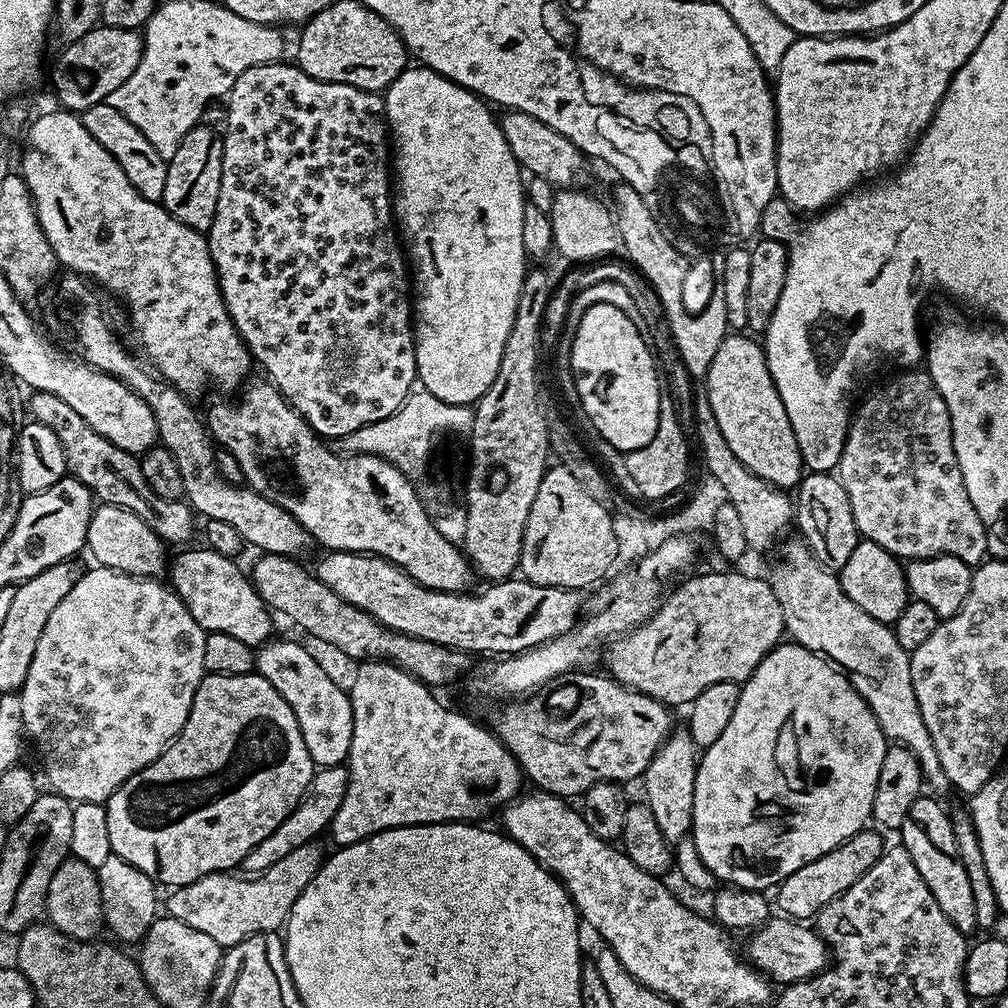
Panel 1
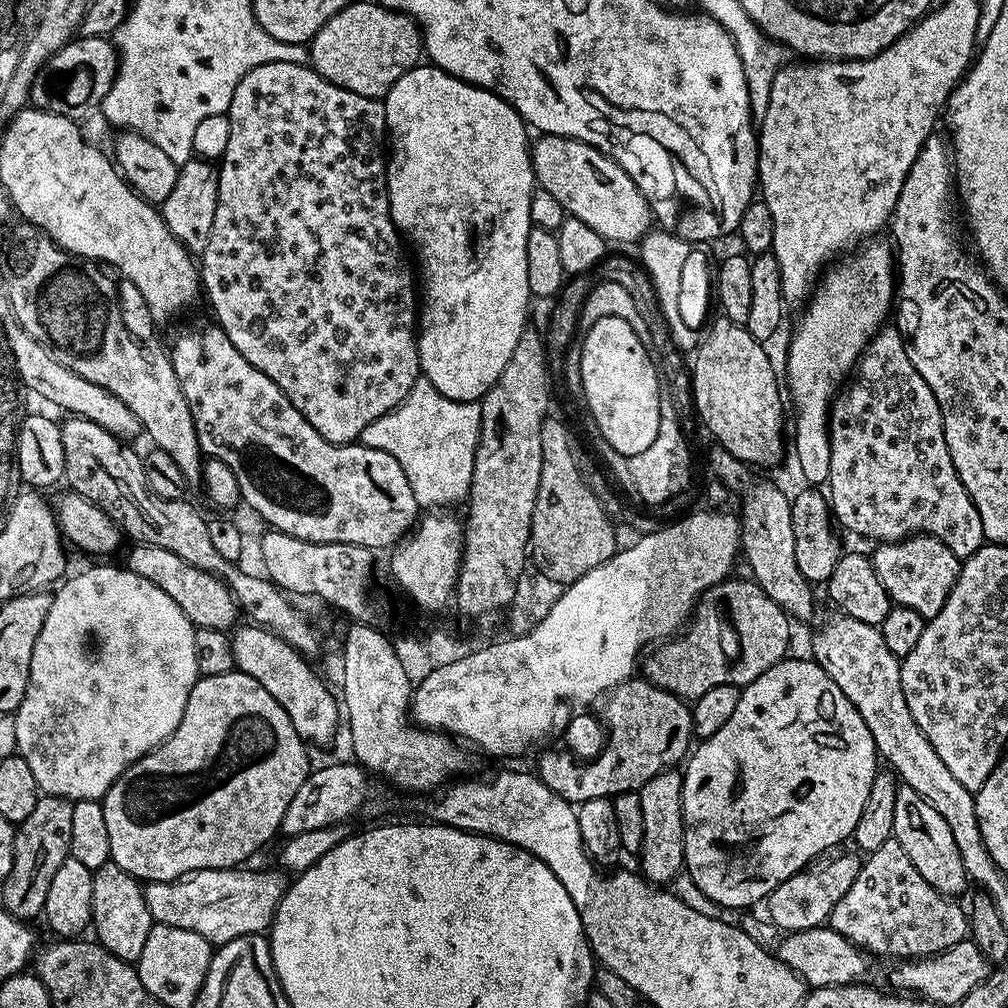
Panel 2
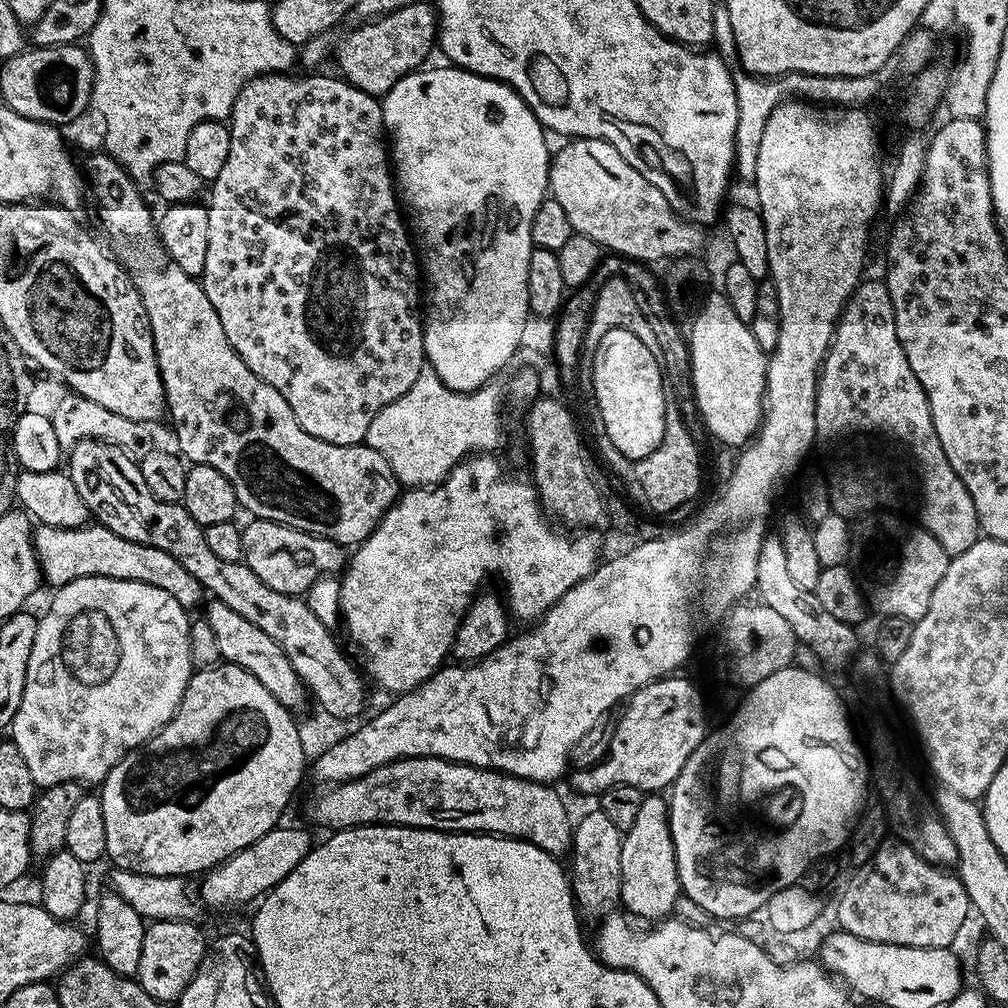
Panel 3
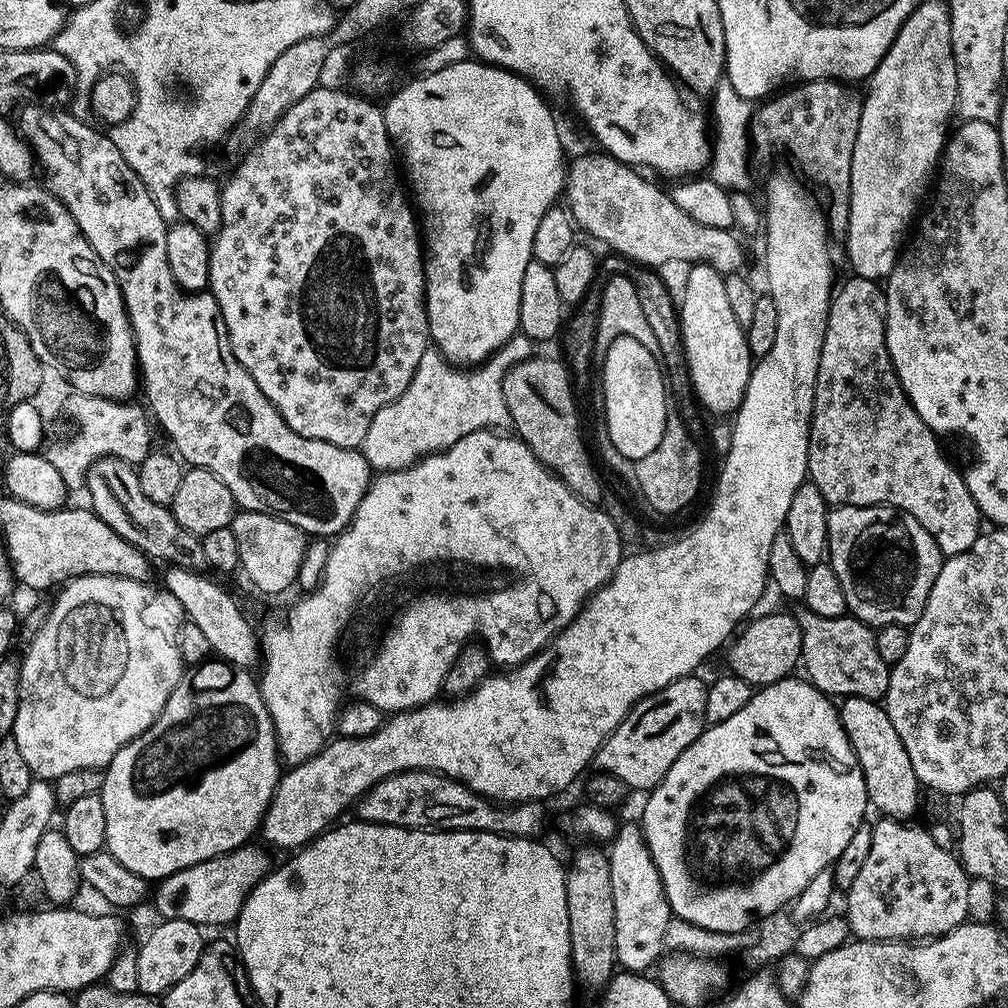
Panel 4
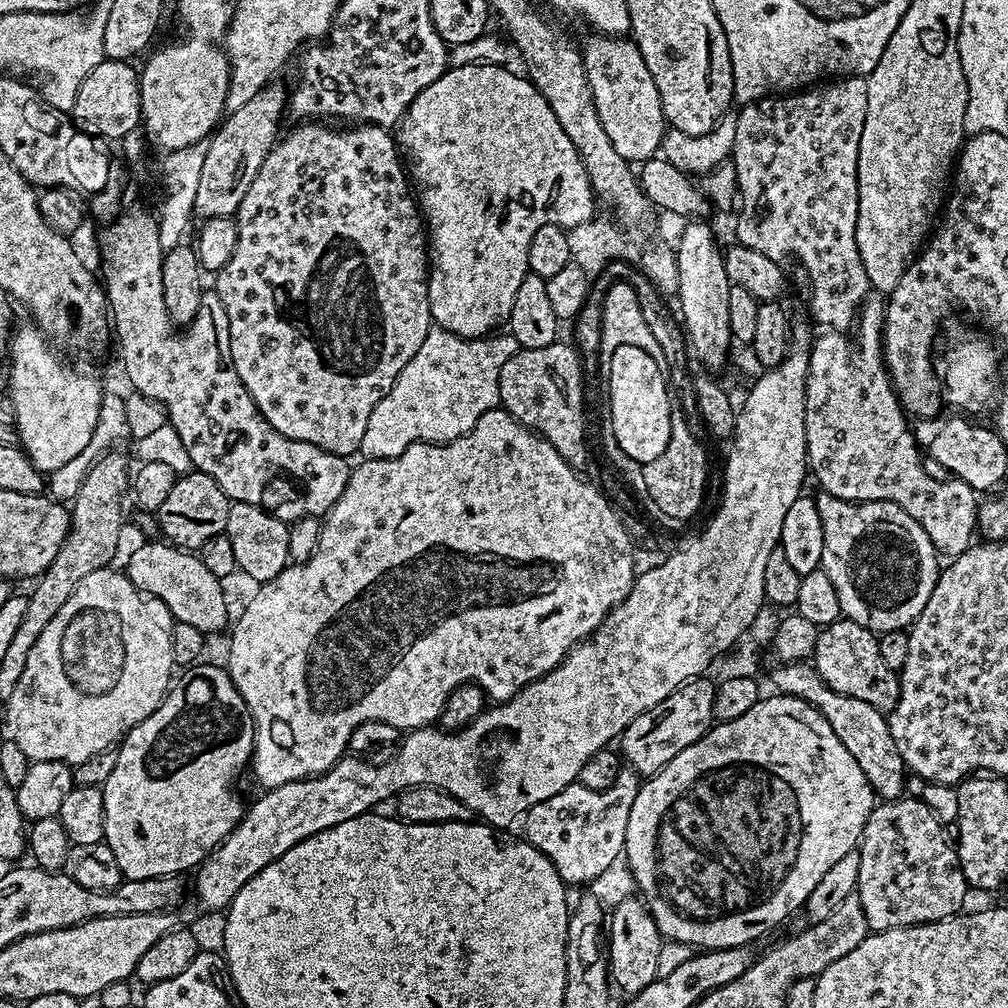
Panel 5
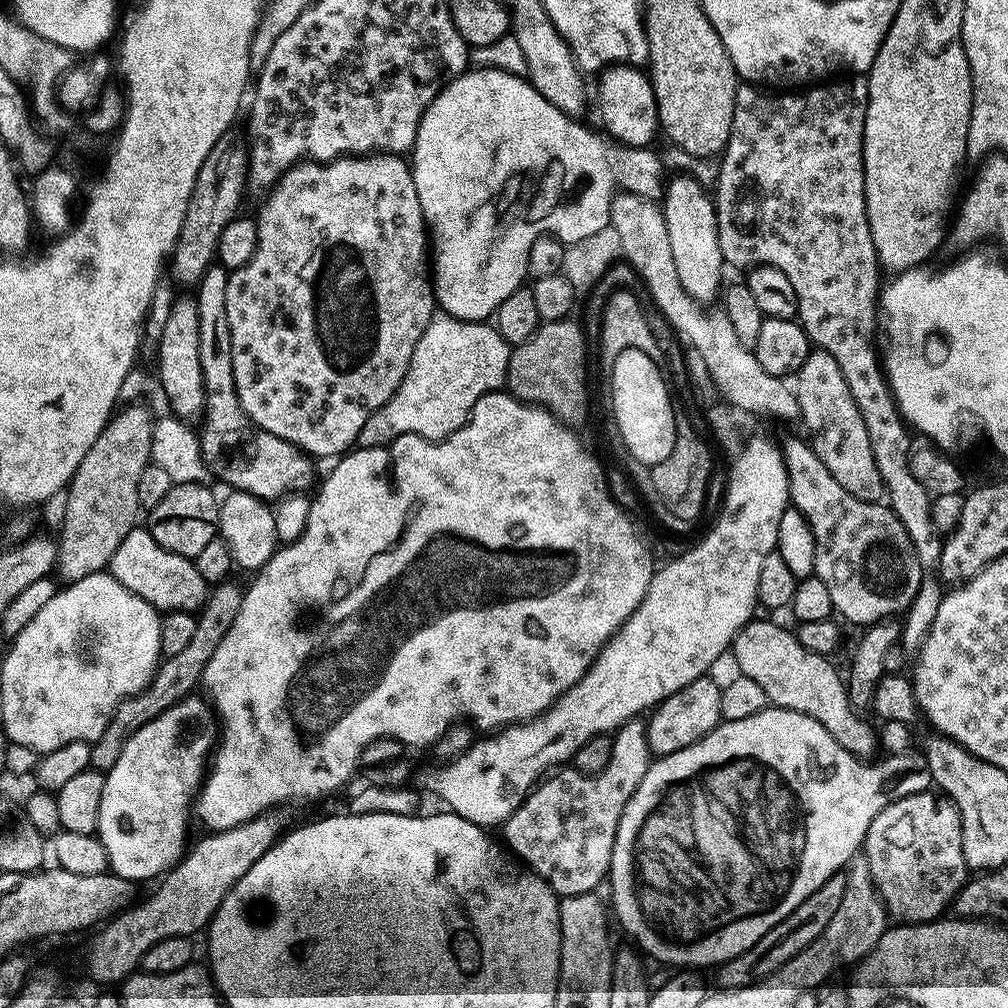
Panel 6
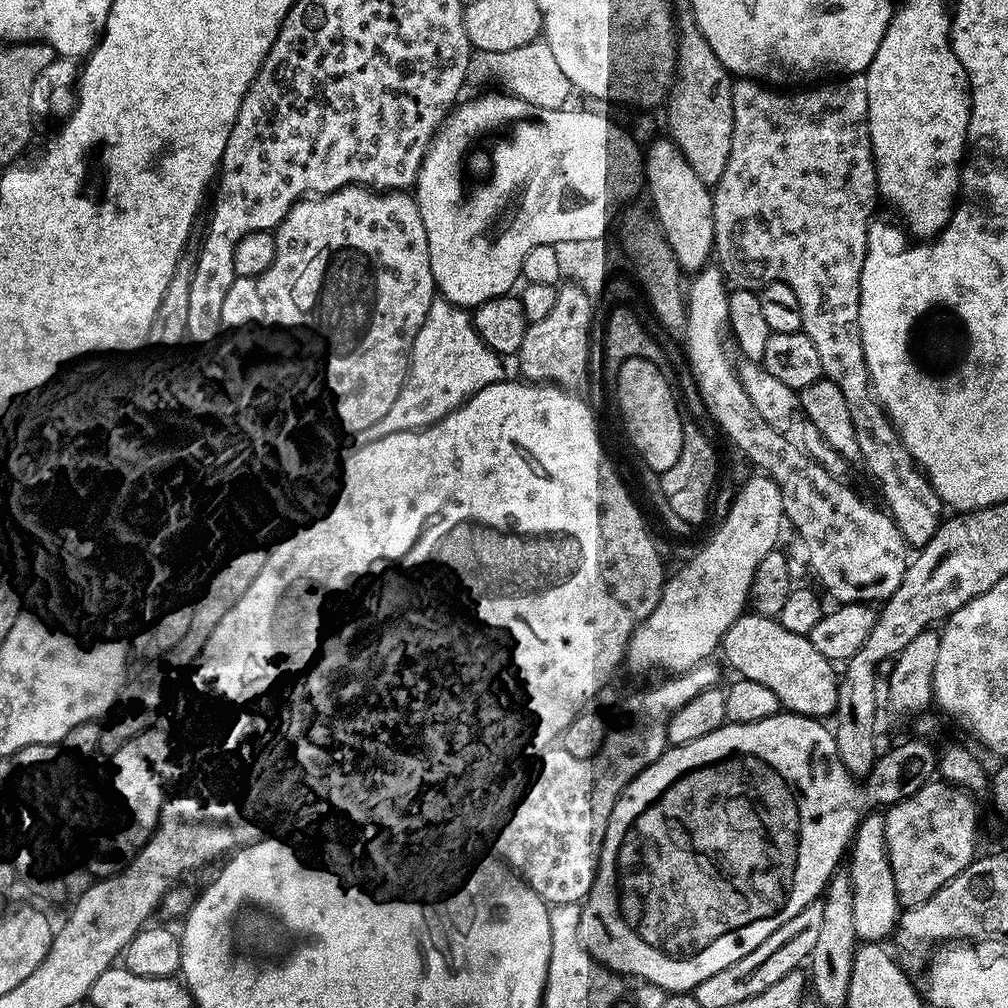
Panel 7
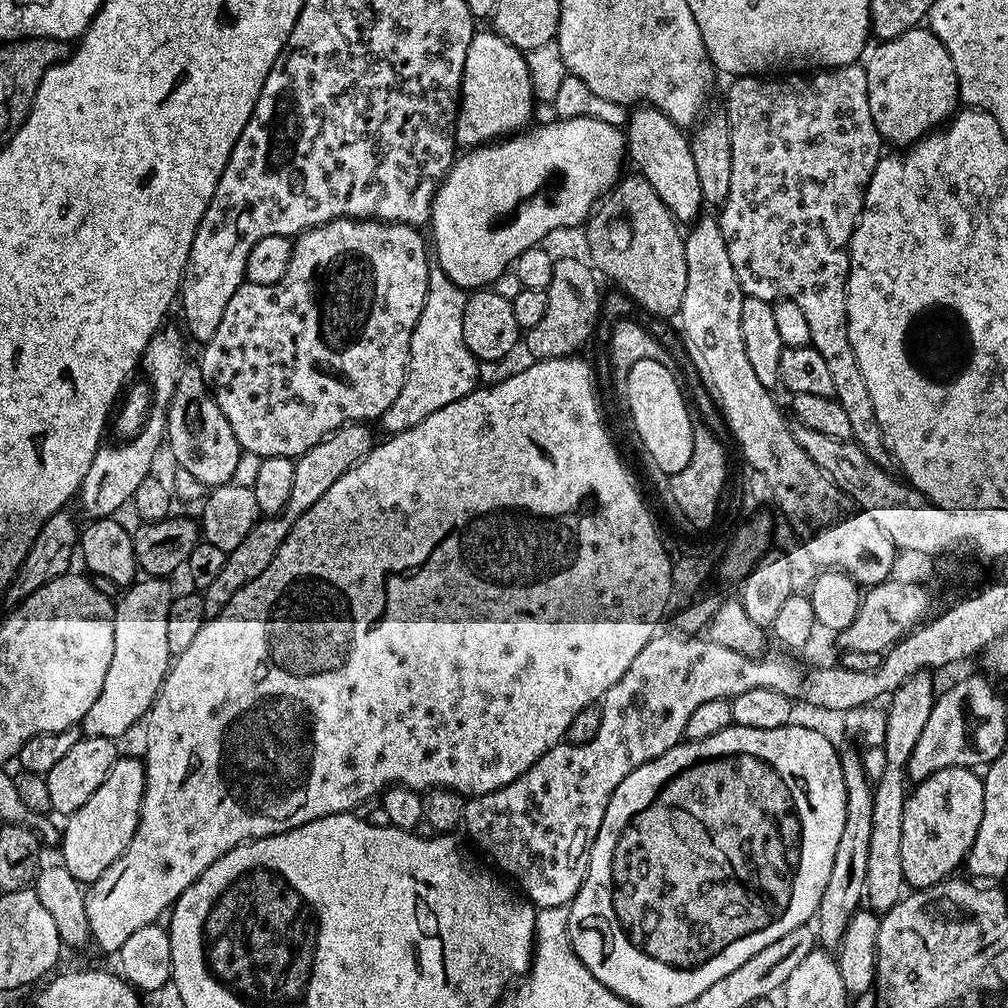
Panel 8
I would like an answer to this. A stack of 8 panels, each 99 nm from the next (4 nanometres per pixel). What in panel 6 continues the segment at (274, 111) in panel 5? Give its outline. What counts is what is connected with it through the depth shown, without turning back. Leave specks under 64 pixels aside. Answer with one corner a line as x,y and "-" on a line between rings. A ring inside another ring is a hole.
229,134
214,142
214,150
202,162
202,170
198,170
198,178
194,182
194,190
190,194
190,202
186,210
186,218
182,218
182,230
176,239
170,257
172,280
181,284
181,289
192,290
204,279
204,273
213,267
217,259
216,247
220,241
222,230
227,224
237,219
240,199
246,193
248,179
248,149
243,139
235,140

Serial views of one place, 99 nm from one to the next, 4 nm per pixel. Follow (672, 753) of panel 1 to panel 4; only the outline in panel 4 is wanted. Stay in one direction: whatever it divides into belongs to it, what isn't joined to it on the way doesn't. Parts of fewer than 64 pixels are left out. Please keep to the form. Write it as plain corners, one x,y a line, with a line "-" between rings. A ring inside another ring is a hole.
621,823
606,851
610,862
610,890
614,890
616,963
621,969
644,974
665,951
663,939
667,923
673,918
672,908
668,904
658,866
654,866
654,858
644,841
644,829
639,823

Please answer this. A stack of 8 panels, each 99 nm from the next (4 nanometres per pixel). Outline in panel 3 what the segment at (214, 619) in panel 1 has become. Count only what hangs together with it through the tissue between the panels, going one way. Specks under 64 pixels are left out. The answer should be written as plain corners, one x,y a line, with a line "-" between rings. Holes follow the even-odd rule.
89,522
80,528
40,524
34,532
34,543
43,579
47,583
49,580
52,586
69,584
78,578
91,576
146,582
146,586
158,586
158,590
166,590
170,598
178,598
185,610
192,610
192,607
206,596
198,578
194,578
194,574
190,574
186,566
178,562
178,558
170,558
170,554
166,554
166,550
158,550
158,546
130,542
99,522

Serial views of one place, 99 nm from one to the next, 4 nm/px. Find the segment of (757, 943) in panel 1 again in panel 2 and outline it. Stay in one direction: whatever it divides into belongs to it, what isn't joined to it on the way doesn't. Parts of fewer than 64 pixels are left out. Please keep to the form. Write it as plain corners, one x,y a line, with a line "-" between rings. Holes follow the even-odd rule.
830,926
787,933
779,941
778,955
782,963
790,966
794,974
803,978
809,989
854,984
867,977
864,975
868,972
869,957
864,949
850,943
847,938
835,932

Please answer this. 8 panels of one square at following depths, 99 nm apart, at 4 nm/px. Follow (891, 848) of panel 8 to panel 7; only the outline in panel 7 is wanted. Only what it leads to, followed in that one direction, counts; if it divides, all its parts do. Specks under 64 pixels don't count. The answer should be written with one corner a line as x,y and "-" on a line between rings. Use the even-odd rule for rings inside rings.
865,815
859,827
856,828
855,837
850,845
852,862
848,866
854,890
854,930
857,941
860,942
887,941
887,936
889,939
895,933
902,911
888,857
884,816
872,815

